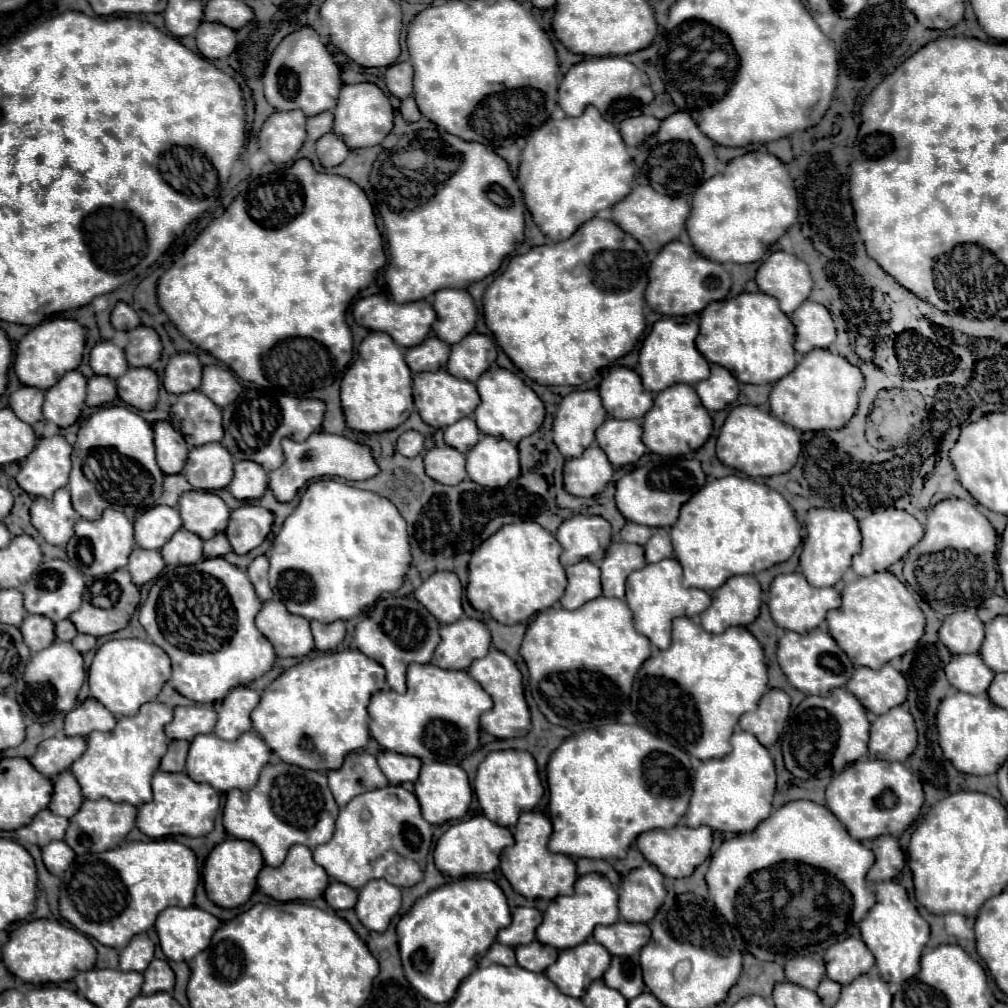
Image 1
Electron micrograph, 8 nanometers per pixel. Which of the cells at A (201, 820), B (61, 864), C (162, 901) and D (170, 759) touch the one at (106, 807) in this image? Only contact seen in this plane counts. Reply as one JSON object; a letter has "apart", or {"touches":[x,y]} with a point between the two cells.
{"A":{"touches":[136,816]},"B":{"touches":[69,847]},"C":{"touches":[100,852]},"D":"apart"}

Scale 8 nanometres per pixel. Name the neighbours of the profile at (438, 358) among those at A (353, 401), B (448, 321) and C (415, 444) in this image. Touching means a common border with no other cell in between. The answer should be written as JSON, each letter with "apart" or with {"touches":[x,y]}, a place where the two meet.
{"A":{"touches":[406,362]},"B":{"touches":[441,339]},"C":"apart"}

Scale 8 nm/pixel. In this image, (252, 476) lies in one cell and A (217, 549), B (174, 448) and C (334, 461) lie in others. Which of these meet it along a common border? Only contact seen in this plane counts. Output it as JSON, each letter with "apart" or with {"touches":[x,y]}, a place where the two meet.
{"A":"apart","B":"apart","C":{"touches":[268,479]}}

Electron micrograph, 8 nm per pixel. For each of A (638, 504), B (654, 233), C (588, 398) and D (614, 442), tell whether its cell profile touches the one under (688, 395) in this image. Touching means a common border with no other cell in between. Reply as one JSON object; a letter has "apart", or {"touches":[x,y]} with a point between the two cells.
{"A":{"touches":[678,456]},"B":"apart","C":"apart","D":{"touches":[641,436]}}

